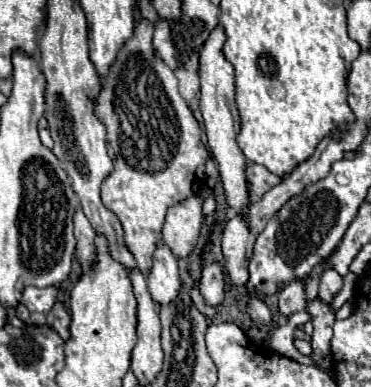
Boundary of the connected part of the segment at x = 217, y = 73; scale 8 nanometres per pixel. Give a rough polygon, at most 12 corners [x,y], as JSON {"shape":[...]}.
{"shape":[[217,25],[199,61],[201,113],[227,203],[249,205],[233,65]]}

